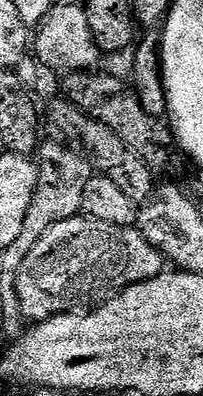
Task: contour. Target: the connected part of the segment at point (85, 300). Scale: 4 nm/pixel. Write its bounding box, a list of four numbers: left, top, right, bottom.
[17,214,167,322]

